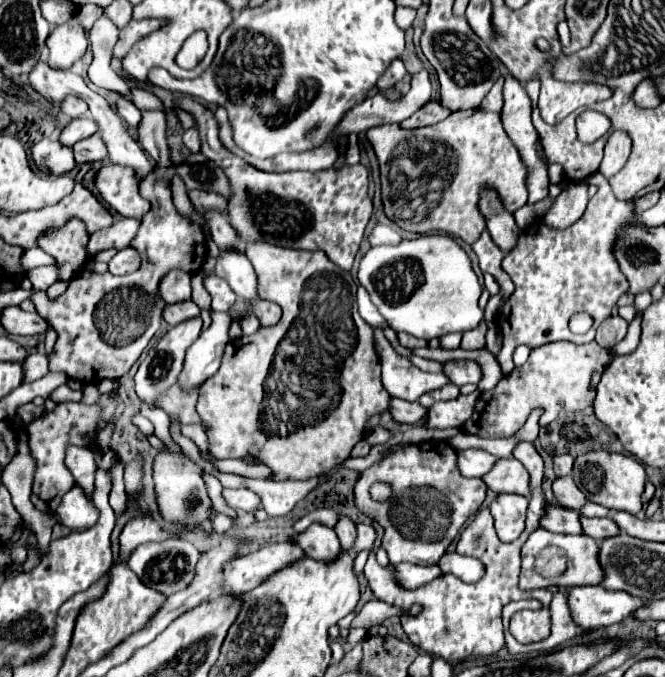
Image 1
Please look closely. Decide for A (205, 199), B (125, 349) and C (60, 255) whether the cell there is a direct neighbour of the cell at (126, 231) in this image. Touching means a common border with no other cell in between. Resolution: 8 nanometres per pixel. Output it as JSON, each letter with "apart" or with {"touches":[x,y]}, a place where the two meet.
{"A":"apart","B":{"touches":[136,232]},"C":{"touches":[87,244]}}

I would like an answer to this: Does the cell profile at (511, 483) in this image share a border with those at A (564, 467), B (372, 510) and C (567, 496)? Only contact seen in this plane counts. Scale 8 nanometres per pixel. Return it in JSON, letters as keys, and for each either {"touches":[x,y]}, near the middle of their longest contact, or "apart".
{"A":"apart","B":{"touches":[484,482]},"C":"apart"}

